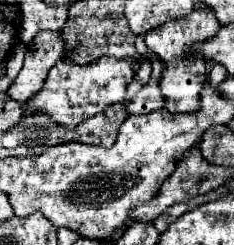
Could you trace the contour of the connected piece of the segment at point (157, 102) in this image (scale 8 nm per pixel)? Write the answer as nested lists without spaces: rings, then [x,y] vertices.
[[[154,63],[154,75],[152,75],[150,83],[126,107],[130,113],[142,115],[142,113],[150,113],[154,109],[164,107],[166,99],[162,97],[162,91],[160,91],[160,77],[162,77],[162,69],[158,63]]]

